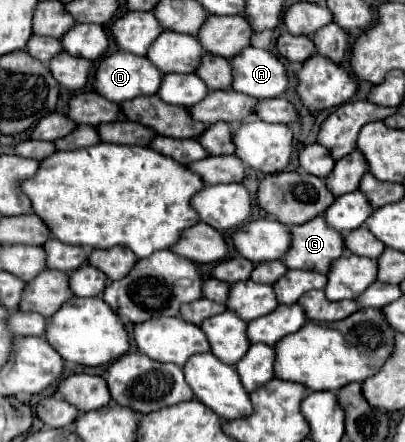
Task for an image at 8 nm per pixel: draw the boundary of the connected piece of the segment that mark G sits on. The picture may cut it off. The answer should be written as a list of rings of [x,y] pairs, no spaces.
[[[324,215],[292,227],[292,247],[282,259],[288,269],[312,269],[328,273],[332,261],[342,257],[346,251],[344,237],[332,229]]]

